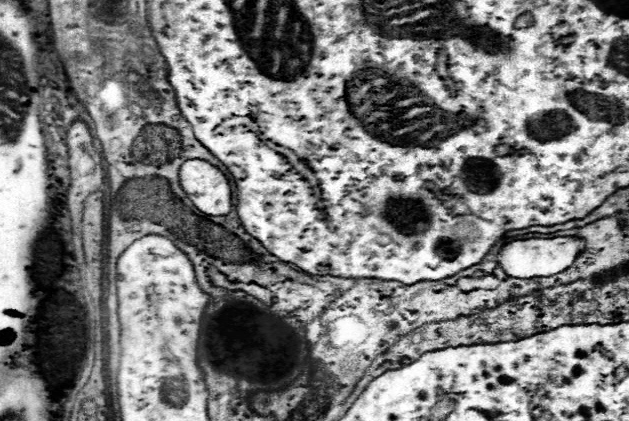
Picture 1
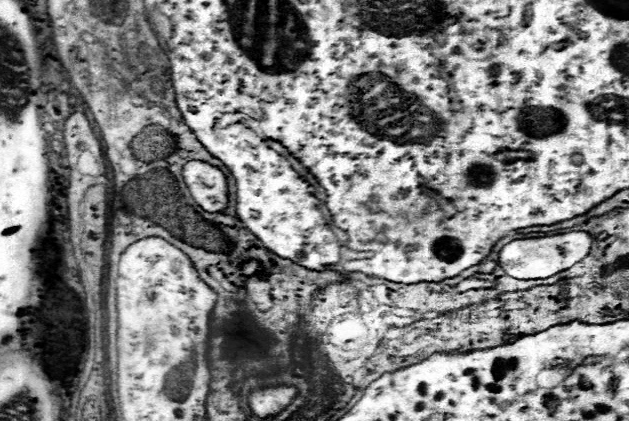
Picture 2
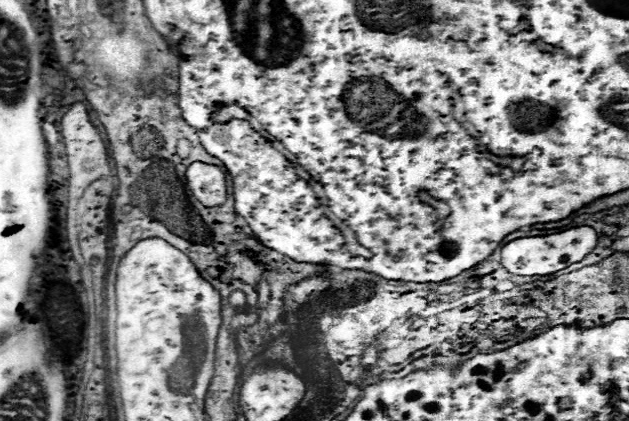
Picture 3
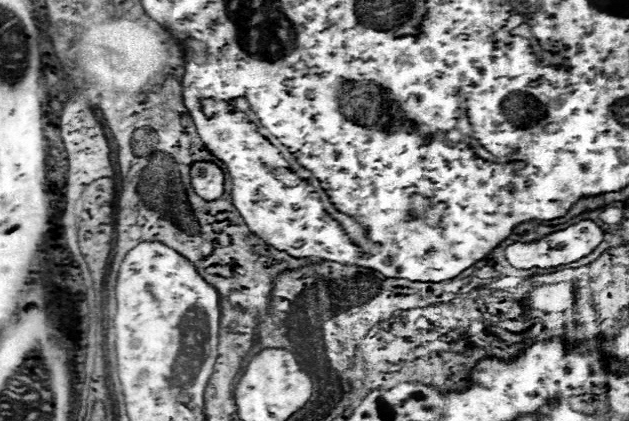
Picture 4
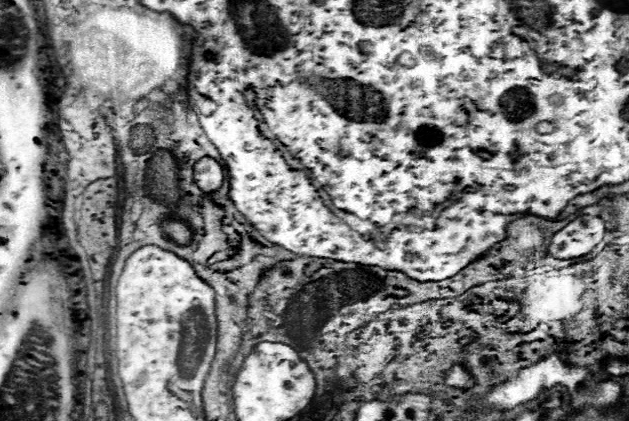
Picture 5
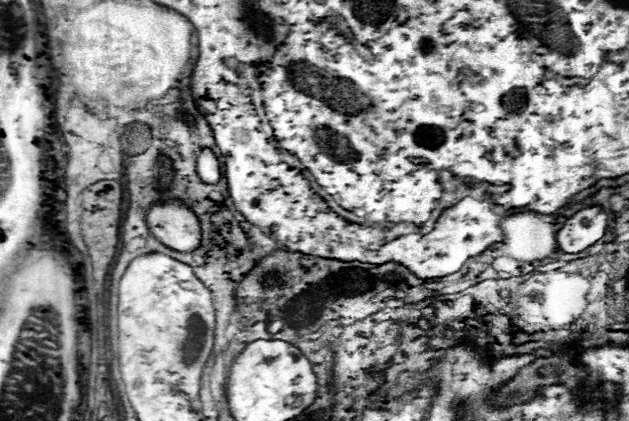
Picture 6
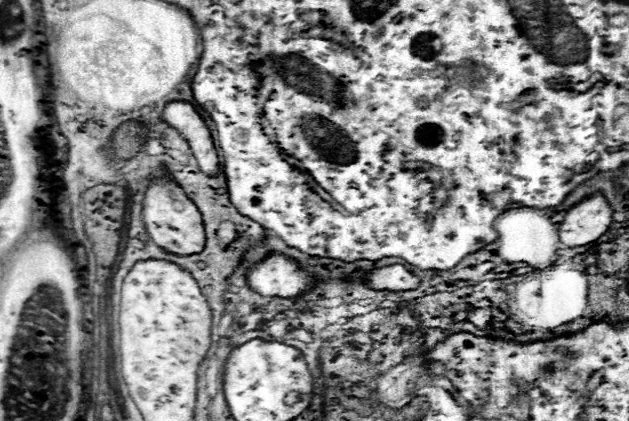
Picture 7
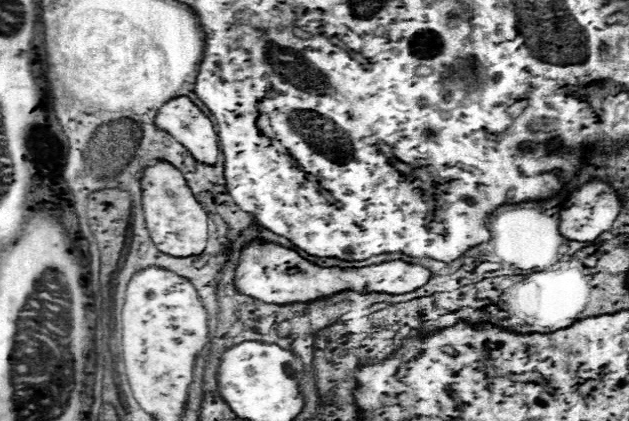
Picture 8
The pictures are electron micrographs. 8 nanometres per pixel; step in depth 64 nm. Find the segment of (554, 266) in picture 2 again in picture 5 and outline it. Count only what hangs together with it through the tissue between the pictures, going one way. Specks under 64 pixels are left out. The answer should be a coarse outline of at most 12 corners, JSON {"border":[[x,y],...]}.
{"border":[[582,214],[554,234],[554,258],[590,254],[606,226],[600,216]]}

